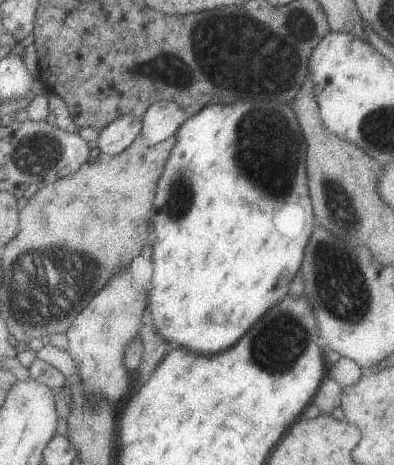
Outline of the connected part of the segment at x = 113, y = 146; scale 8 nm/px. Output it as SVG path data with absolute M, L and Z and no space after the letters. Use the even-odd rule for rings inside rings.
M134 114L122 115L100 131L98 142L104 154L122 155L129 150L143 133L144 122Z

